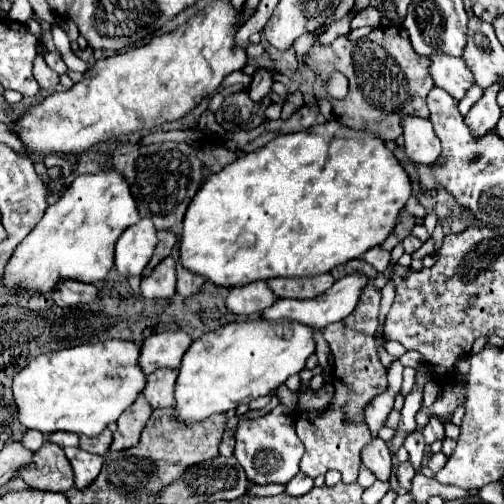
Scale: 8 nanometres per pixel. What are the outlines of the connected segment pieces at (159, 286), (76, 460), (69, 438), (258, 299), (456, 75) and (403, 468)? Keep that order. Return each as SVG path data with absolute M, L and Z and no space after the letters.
M164 258L150 276L140 282L140 292L144 298L170 298L176 292L176 268L174 258Z
M66 448L64 450L70 464L72 464L72 470L74 470L74 482L76 482L76 488L86 488L88 482L94 482L96 480L96 474L100 474L100 468L102 468L102 462L104 458L102 456L96 456L96 454L88 454L80 448Z
M56 432L56 434L48 434L48 440L66 448L66 446L78 446L78 434L64 434L64 432Z
M252 282L248 286L238 286L230 290L226 298L226 308L234 314L252 316L252 314L262 314L276 300L278 300L276 294L272 294L266 282Z
M434 54L432 58L432 78L438 88L444 88L452 98L460 100L466 96L470 86L474 84L472 72L460 58L448 58L446 54Z
M404 462L404 464L398 466L398 482L400 482L400 486L402 486L406 492L410 492L410 488L412 488L412 478L414 478L414 474L416 474L416 470L412 468L410 462Z

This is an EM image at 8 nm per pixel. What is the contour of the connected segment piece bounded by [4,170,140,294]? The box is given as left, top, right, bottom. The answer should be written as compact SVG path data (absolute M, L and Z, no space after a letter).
M100 170L94 174L82 174L76 176L76 180L64 190L60 200L46 208L44 218L38 222L38 226L18 244L12 258L6 264L4 272L4 284L10 290L24 288L28 292L52 292L58 280L72 278L80 282L100 282L106 278L106 274L114 266L114 244L120 238L120 234L134 222L140 220L140 214L136 210L136 202L132 198L132 192L128 190L128 182L124 182L122 174L116 174L116 170Z

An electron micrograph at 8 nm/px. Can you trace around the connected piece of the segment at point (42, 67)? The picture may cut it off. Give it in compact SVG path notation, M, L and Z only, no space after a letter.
M36 58L34 60L34 78L40 84L40 88L54 90L58 86L58 74L52 68L48 68L44 58Z

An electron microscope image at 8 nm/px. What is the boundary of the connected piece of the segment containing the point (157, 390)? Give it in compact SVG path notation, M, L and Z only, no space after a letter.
M160 368L148 376L148 386L144 390L144 398L152 406L158 408L172 408L174 406L174 384L176 384L176 370Z

